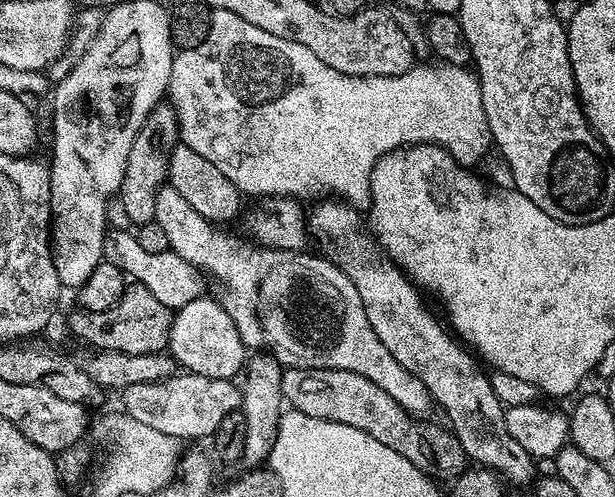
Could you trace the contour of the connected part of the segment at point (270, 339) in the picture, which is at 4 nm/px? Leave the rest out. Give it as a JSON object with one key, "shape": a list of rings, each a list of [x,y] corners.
{"shape":[[[163,184],[156,192],[155,216],[153,222],[168,236],[168,244],[174,253],[180,255],[188,264],[201,270],[207,279],[214,278],[218,285],[216,297],[232,318],[240,340],[247,351],[265,352],[275,358],[283,368],[340,368],[348,372],[356,372],[372,384],[384,388],[400,408],[404,408],[411,416],[426,416],[432,410],[432,399],[428,388],[415,374],[408,372],[380,344],[376,332],[372,332],[372,324],[368,324],[368,312],[364,312],[364,300],[360,300],[360,292],[356,292],[356,284],[344,276],[344,272],[336,264],[332,264],[321,254],[311,252],[306,254],[301,250],[273,250],[260,246],[253,241],[241,242],[238,238],[229,238],[221,234],[219,227],[209,222],[176,188]]]}

